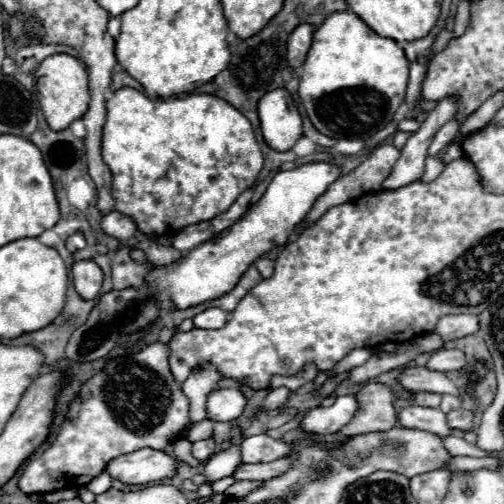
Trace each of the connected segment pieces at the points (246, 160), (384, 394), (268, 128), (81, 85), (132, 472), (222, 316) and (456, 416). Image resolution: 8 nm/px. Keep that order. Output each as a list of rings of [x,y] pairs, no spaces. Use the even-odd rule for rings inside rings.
[[[119,88],[107,100],[107,122],[105,122],[105,128],[103,128],[103,160],[105,160],[105,164],[109,166],[109,170],[113,174],[115,210],[123,212],[125,216],[131,216],[141,234],[159,234],[159,236],[179,232],[185,226],[199,224],[203,220],[211,220],[217,214],[225,212],[243,190],[247,190],[247,188],[251,188],[255,184],[257,174],[263,168],[263,154],[261,154],[261,148],[259,148],[259,144],[255,140],[251,122],[237,108],[233,108],[229,102],[225,102],[223,98],[217,98],[213,94],[187,94],[187,96],[179,96],[179,98],[151,100],[151,98],[147,98],[143,92],[139,92],[135,88]]]
[[[369,382],[369,384],[363,384],[355,396],[357,396],[359,408],[353,420],[339,430],[341,436],[353,438],[359,434],[385,432],[395,428],[397,414],[393,408],[395,394],[391,388],[379,382]]]
[[[285,88],[267,92],[259,100],[259,120],[265,142],[279,152],[291,150],[301,138],[301,116]]]
[[[53,54],[41,62],[35,70],[37,98],[43,110],[43,116],[51,130],[63,130],[73,120],[81,118],[89,106],[89,88],[87,88],[87,70],[81,60],[69,54]]]
[[[141,448],[131,454],[117,456],[105,468],[105,472],[121,480],[123,484],[149,484],[175,474],[177,458],[153,448]]]
[[[207,308],[193,318],[197,328],[221,328],[227,322],[227,314],[219,308]]]
[[[453,410],[447,414],[447,422],[451,428],[457,428],[457,430],[463,430],[463,432],[471,432],[473,430],[473,412],[469,410]]]

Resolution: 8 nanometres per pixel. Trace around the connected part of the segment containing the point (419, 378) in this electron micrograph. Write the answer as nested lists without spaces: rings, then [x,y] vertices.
[[[405,368],[399,376],[403,388],[411,392],[437,392],[437,394],[453,394],[461,396],[455,382],[451,382],[443,372],[433,372],[427,368]]]

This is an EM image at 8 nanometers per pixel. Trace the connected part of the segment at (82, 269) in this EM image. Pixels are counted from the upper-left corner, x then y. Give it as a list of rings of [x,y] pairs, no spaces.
[[[81,260],[75,262],[73,268],[73,286],[75,292],[83,298],[83,300],[93,300],[97,298],[99,290],[101,290],[101,282],[103,282],[103,272],[101,268],[93,262],[93,260]]]

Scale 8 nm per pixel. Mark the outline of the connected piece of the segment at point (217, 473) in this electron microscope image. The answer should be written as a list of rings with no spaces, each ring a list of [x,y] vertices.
[[[235,428],[231,432],[231,448],[221,450],[219,454],[213,454],[205,464],[205,476],[209,478],[209,482],[215,482],[215,480],[225,478],[225,476],[231,476],[235,472],[235,468],[241,464],[239,444],[241,444],[241,430]]]

